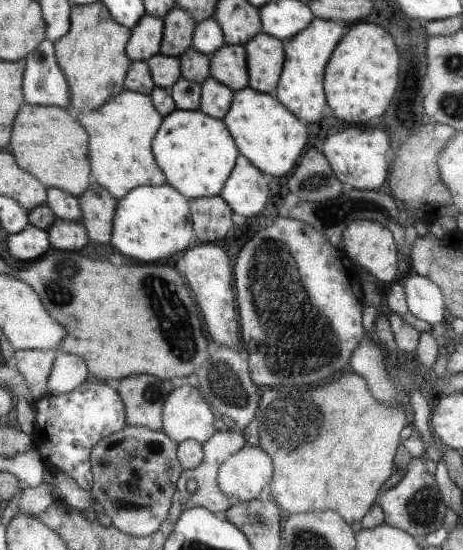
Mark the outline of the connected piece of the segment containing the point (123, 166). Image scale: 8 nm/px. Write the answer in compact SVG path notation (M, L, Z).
M124 89L122 93L95 110L79 111L74 113L74 116L78 121L82 121L82 125L86 125L86 133L90 133L89 161L90 169L94 169L94 183L106 185L106 191L110 189L108 193L114 193L114 197L118 199L138 185L164 185L164 175L156 167L152 153L150 153L150 143L152 143L156 129L160 127L162 117L154 109L149 96Z

